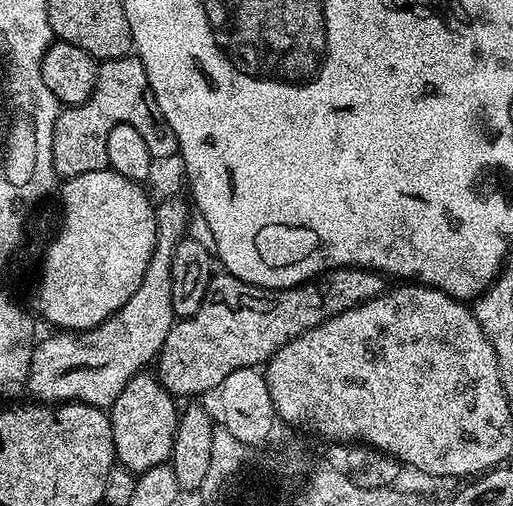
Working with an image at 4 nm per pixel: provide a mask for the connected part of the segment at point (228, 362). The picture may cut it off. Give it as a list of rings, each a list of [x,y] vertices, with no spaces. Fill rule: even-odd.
[[[341,268],[329,270],[302,286],[291,286],[285,290],[267,290],[261,286],[246,284],[227,272],[213,273],[212,279],[208,281],[208,290],[204,293],[202,308],[198,308],[194,316],[179,319],[166,336],[166,344],[162,344],[158,355],[160,382],[168,389],[169,394],[180,400],[190,397],[191,394],[215,391],[226,380],[226,376],[236,369],[256,368],[267,363],[278,348],[282,348],[305,330],[385,293],[384,282],[385,275],[374,270]]]

